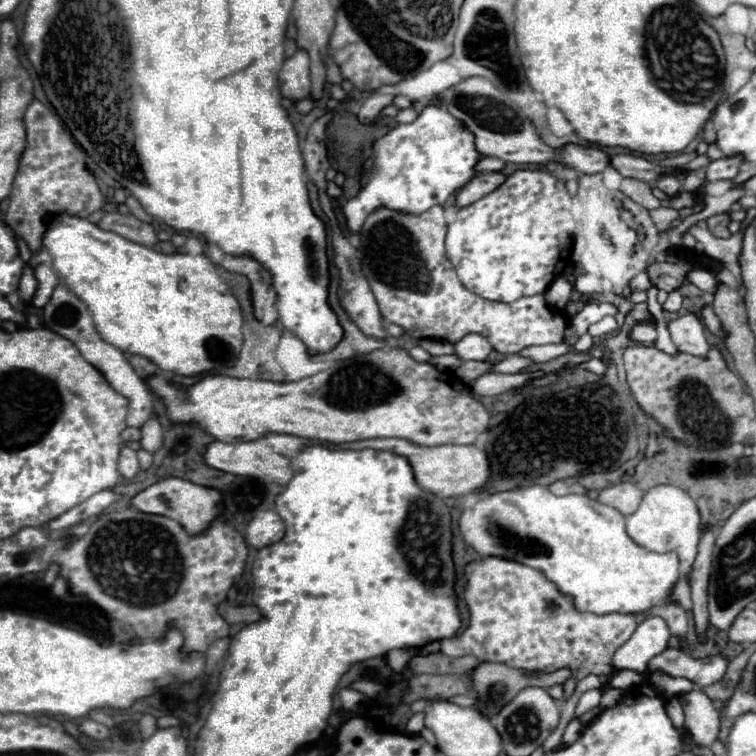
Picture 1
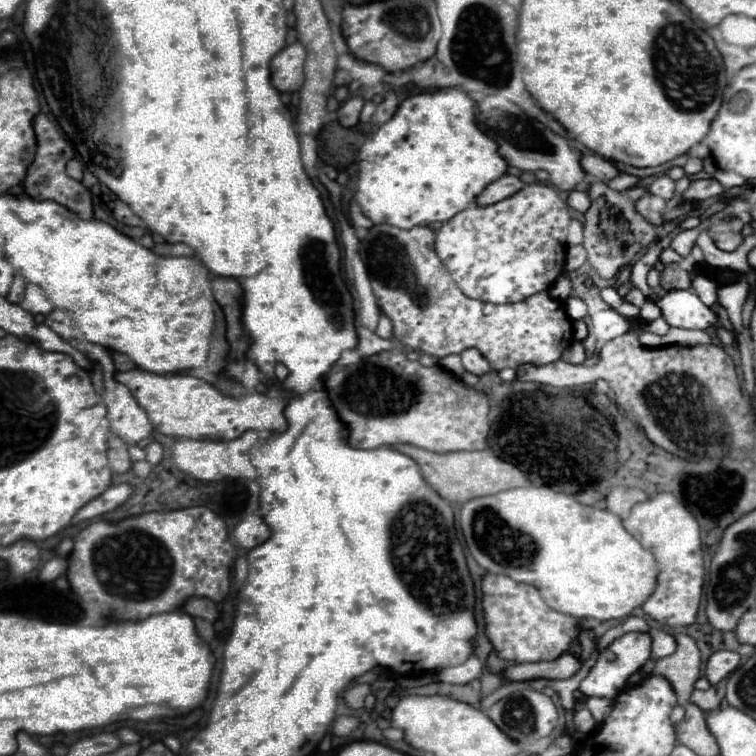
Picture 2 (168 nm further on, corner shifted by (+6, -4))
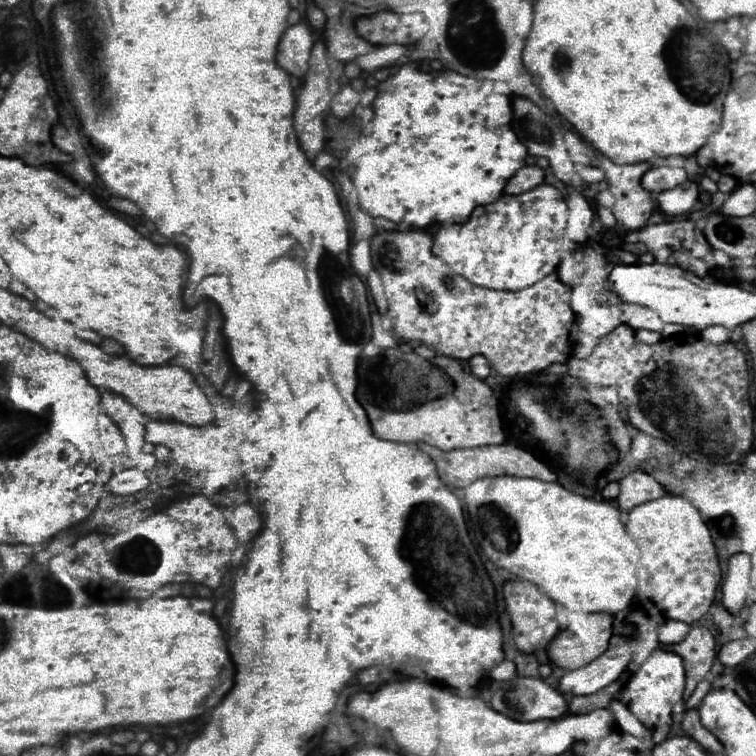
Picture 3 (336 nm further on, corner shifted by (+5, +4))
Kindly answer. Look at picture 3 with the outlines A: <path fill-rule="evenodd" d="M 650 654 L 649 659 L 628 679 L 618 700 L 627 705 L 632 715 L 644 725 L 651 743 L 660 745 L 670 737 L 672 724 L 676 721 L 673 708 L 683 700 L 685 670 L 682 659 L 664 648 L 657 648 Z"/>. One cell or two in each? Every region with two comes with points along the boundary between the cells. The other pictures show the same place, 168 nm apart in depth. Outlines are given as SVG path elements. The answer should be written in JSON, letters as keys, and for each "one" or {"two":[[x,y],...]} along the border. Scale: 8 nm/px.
{"A":"one"}

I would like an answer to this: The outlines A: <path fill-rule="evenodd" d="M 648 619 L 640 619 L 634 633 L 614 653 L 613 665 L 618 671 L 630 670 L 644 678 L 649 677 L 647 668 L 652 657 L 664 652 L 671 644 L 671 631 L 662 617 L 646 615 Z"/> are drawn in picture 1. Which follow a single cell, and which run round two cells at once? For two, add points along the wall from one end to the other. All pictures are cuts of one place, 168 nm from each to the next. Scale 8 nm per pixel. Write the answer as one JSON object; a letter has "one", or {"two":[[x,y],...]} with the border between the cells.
{"A":"one"}

